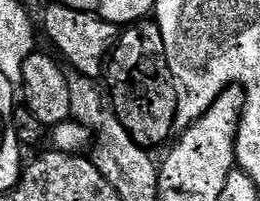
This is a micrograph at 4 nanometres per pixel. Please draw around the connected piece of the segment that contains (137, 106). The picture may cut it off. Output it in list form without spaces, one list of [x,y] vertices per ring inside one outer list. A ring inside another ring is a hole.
[[[137,22],[125,27],[119,33],[116,47],[110,53],[110,59],[106,64],[106,91],[112,101],[113,112],[119,114],[122,126],[134,138],[139,148],[155,150],[164,139],[176,128],[175,109],[178,103],[178,88],[172,79],[172,71],[164,57],[164,43],[160,27],[155,22]]]

